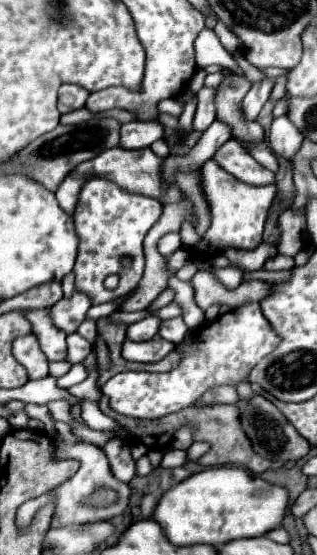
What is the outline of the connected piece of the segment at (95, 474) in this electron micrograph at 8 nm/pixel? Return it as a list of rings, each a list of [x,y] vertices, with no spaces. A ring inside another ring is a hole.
[[[53,430],[49,432],[49,438],[53,442],[53,452],[63,452],[65,454],[73,454],[73,458],[77,458],[81,462],[81,468],[79,468],[79,474],[65,480],[61,486],[53,488],[51,492],[39,496],[39,498],[31,498],[27,500],[25,504],[21,504],[17,508],[17,528],[19,530],[25,530],[31,522],[31,518],[37,514],[37,510],[41,510],[43,506],[47,506],[49,502],[55,504],[55,510],[53,510],[53,518],[51,518],[51,528],[61,528],[61,526],[69,526],[69,524],[87,524],[87,522],[101,522],[101,520],[109,520],[109,518],[115,518],[119,514],[125,512],[125,508],[129,506],[129,496],[131,496],[131,490],[127,484],[119,482],[113,474],[111,474],[111,468],[109,468],[109,462],[107,462],[107,456],[105,452],[91,444],[91,442],[73,442],[73,444],[67,444],[59,438],[59,434]],[[99,486],[107,486],[107,488],[113,488],[117,494],[119,494],[119,502],[111,508],[83,508],[83,506],[77,506],[77,500],[83,500],[87,498],[95,488]]]

